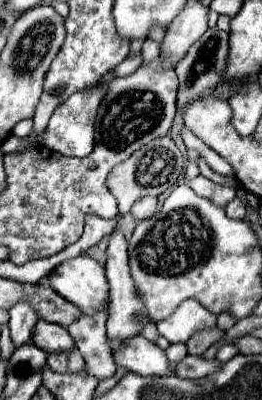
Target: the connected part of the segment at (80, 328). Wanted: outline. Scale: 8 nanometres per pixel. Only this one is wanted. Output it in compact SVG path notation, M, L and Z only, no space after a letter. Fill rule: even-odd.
M98 312L94 316L80 316L74 324L68 326L68 332L76 342L76 348L82 352L82 358L86 360L86 372L90 372L90 376L98 380L110 378L116 372L104 324L106 312Z

